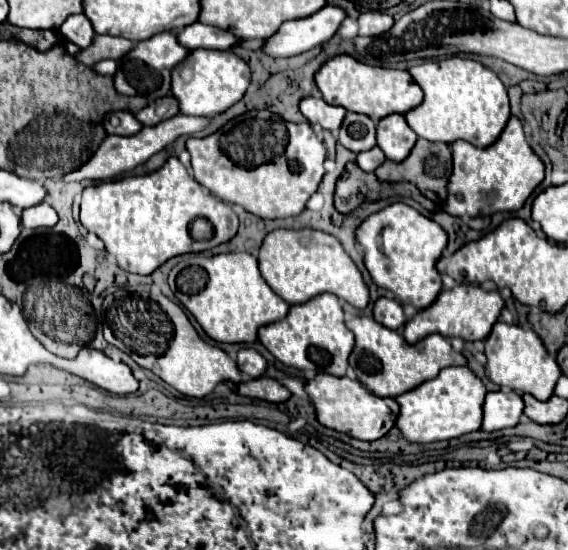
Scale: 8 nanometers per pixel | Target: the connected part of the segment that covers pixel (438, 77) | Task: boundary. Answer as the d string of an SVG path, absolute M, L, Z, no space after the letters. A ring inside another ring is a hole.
M451 56L443 62L413 66L409 68L409 74L425 92L423 104L405 114L407 124L419 138L445 144L465 140L477 148L487 148L503 132L509 120L509 98L505 84L493 70L475 60Z

